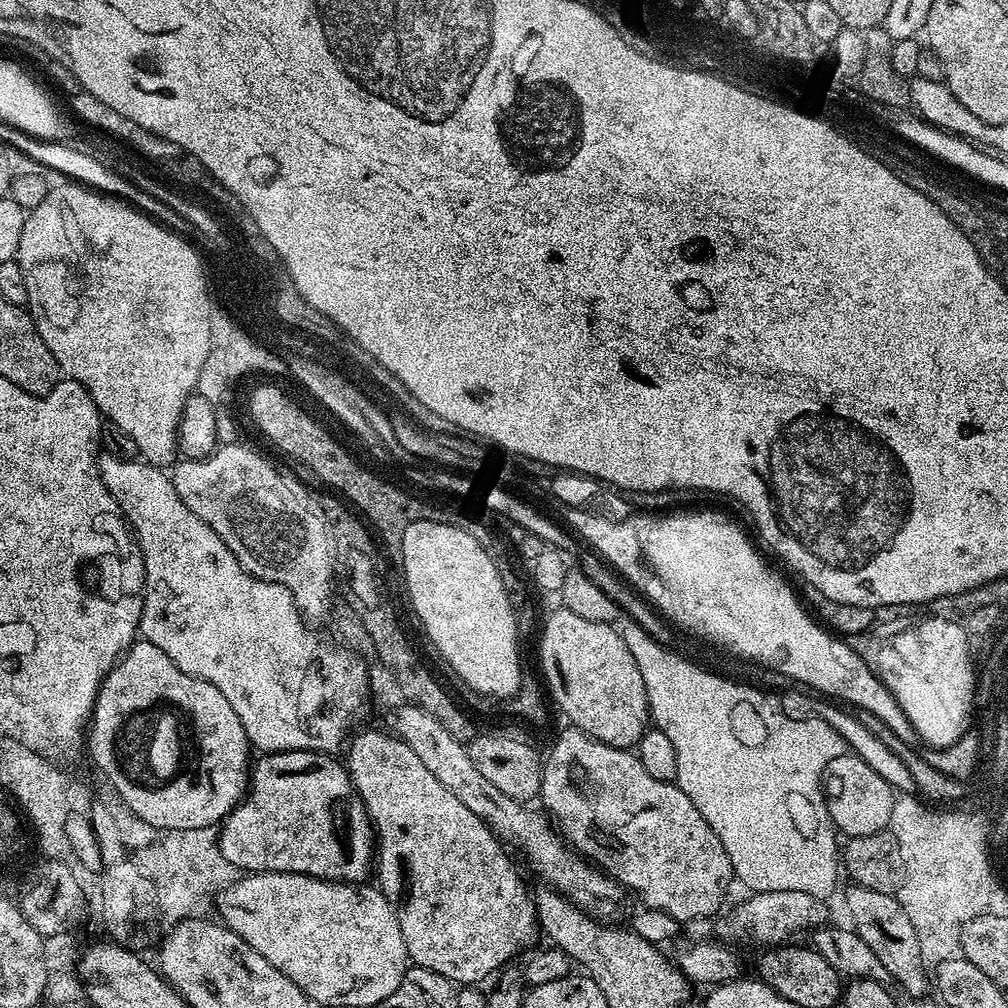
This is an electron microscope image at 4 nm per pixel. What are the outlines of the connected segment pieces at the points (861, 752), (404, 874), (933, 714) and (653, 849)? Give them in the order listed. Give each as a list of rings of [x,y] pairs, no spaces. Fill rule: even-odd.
[[[798,688],[788,690],[783,695],[779,695],[780,713],[782,716],[795,720],[796,723],[807,723],[812,719],[820,719],[823,723],[833,726],[838,731],[845,742],[845,745],[857,756],[860,756],[864,762],[876,774],[880,774],[886,782],[900,794],[915,795],[917,793],[916,784],[911,776],[906,764],[897,756],[888,746],[886,746],[878,737],[870,732],[866,727],[855,718],[851,713],[846,714],[844,711],[830,706],[823,699],[815,695],[806,693]]]
[[[357,731],[351,737],[350,743],[347,745],[346,767],[348,776],[352,779],[352,787],[362,798],[368,811],[368,817],[372,819],[374,836],[378,841],[374,848],[374,876],[380,879],[378,881],[380,891],[384,893],[384,897],[392,903],[392,907],[396,910],[396,917],[402,930],[402,942],[406,942],[409,961],[415,967],[434,970],[434,974],[442,974],[442,978],[446,978],[453,985],[479,985],[479,980],[486,979],[491,972],[497,971],[496,973],[499,973],[505,967],[503,964],[511,956],[518,955],[523,948],[529,947],[528,949],[531,949],[533,947],[532,939],[538,936],[536,901],[533,893],[530,888],[528,892],[523,878],[516,873],[511,858],[504,853],[505,845],[501,843],[496,833],[478,818],[478,814],[472,813],[455,794],[450,794],[450,790],[446,790],[446,786],[442,786],[442,782],[438,782],[438,778],[434,778],[434,774],[430,774],[430,770],[426,770],[422,758],[418,758],[418,754],[414,754],[414,750],[410,750],[410,746],[405,740],[395,734],[389,734],[387,731],[385,731],[386,733],[359,732]]]
[[[926,618],[919,622],[918,627],[920,627],[918,647],[923,645],[926,650],[922,660],[915,661],[915,643],[910,636],[906,636],[904,633],[893,636],[890,639],[892,646],[882,654],[884,670],[879,677],[891,690],[892,697],[902,706],[902,710],[910,718],[911,724],[922,735],[923,741],[936,746],[935,749],[941,750],[964,736],[969,715],[968,708],[971,708],[971,673],[974,668],[969,665],[969,658],[966,658],[965,642],[962,642],[957,650],[950,648],[950,646],[954,646],[954,644],[950,644],[950,640],[946,640],[946,638],[950,638],[950,632],[954,630],[954,628],[950,628],[950,624]],[[908,650],[912,650],[912,666],[908,664]]]
[[[564,726],[552,744],[540,773],[539,803],[554,821],[569,848],[603,868],[625,889],[637,892],[649,908],[665,912],[676,921],[700,920],[722,904],[735,872],[722,840],[698,814],[679,784],[654,778],[642,767],[635,751],[598,742],[581,728]]]

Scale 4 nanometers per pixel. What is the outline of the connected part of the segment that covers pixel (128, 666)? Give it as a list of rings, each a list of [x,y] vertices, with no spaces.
[[[143,638],[133,642],[117,660],[116,665],[105,674],[92,707],[92,719],[86,725],[86,748],[87,744],[97,770],[104,772],[105,778],[112,783],[113,790],[120,795],[119,803],[128,807],[143,822],[165,827],[167,830],[201,829],[219,825],[243,800],[250,783],[250,759],[248,760],[250,745],[246,738],[246,730],[242,730],[242,722],[238,722],[238,714],[234,714],[230,701],[222,695],[222,690],[218,690],[218,686],[210,686],[210,682],[202,678],[178,670],[178,666],[174,666],[174,662],[170,662],[170,658],[166,658],[166,654],[158,650],[158,646]]]

